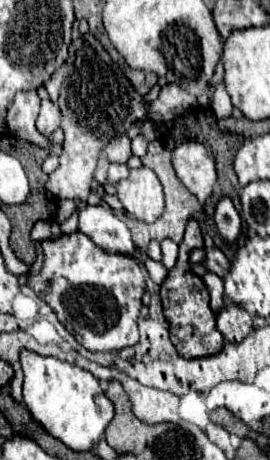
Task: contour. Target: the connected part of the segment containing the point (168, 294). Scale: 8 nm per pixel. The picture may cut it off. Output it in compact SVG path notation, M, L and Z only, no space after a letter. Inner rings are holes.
M195 220L187 224L185 238L179 244L179 258L177 264L169 270L167 278L161 284L161 304L163 304L163 314L169 322L169 332L171 332L171 342L175 344L177 352L183 358L201 358L201 356L213 356L217 354L225 340L223 334L215 326L215 312L209 306L209 292L205 282L191 270L189 264L189 252L193 248L203 246L201 238L201 228Z

